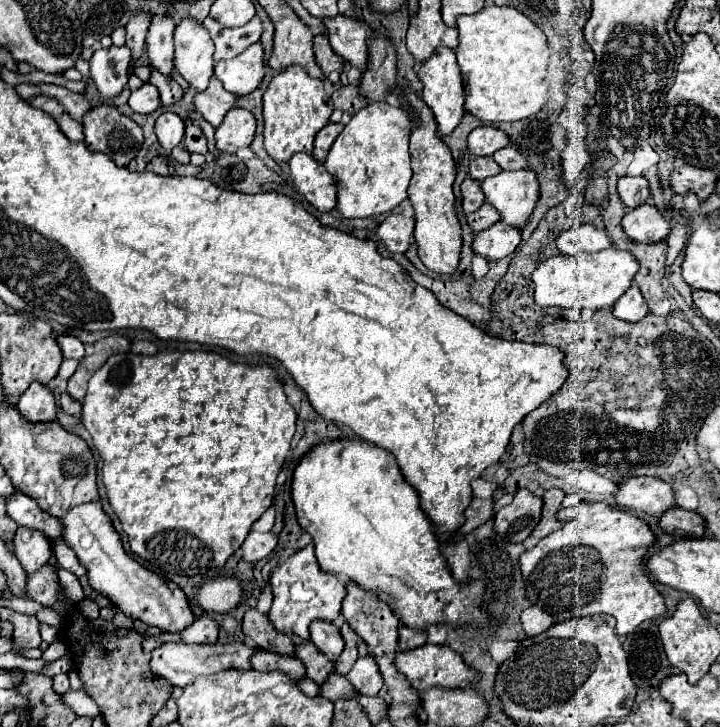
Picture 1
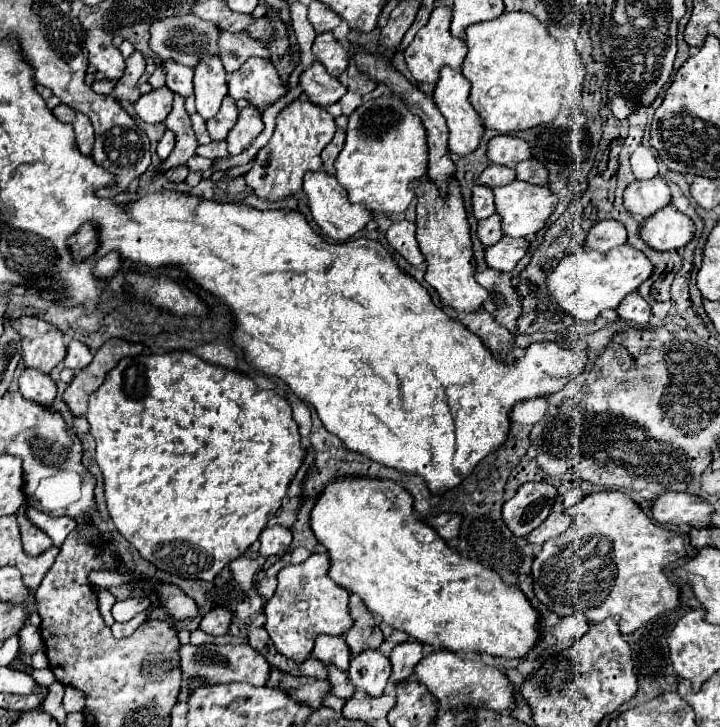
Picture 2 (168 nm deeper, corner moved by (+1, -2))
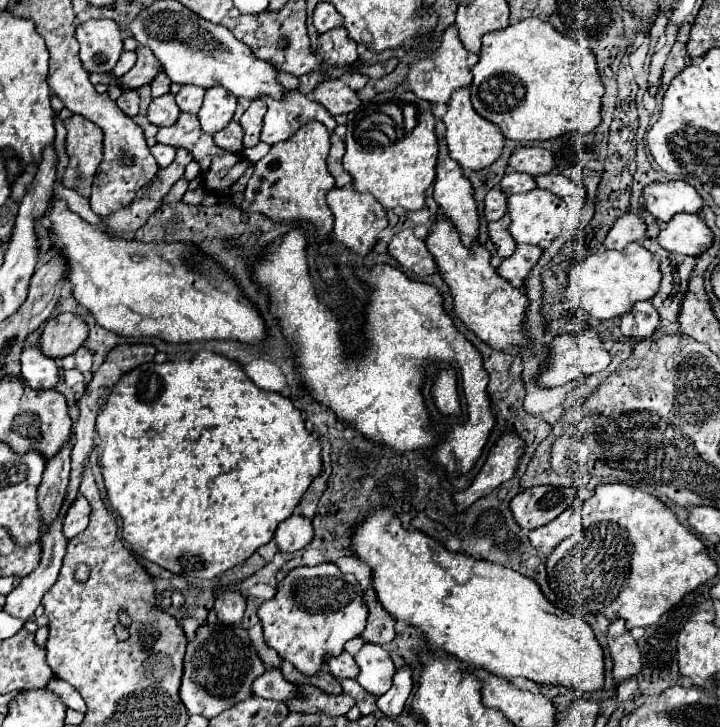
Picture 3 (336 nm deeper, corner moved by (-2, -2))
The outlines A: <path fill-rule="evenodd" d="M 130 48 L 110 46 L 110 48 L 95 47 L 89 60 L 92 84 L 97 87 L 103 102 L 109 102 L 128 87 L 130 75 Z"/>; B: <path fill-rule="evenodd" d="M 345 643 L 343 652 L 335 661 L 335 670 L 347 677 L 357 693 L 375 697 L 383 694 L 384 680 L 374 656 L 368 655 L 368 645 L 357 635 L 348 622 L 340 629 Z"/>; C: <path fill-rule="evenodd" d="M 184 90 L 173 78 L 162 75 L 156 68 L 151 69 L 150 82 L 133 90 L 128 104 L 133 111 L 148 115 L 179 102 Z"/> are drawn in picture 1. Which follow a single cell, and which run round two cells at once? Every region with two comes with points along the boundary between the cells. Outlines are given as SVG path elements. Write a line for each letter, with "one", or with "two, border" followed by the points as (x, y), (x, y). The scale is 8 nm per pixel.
A: one
B: two, border (367, 655), (361, 655), (351, 665), (346, 675)
C: two, border (149, 83), (158, 90), (163, 107)

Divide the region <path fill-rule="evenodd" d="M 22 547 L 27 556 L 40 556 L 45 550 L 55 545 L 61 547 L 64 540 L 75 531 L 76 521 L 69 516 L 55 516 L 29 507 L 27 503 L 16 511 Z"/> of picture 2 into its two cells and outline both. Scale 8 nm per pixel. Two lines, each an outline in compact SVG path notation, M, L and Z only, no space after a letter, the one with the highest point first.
M24 503L16 511L22 547L27 556L40 556L45 550L53 546L53 541L35 523L30 523L26 515L27 507L27 503Z
M27 507L26 515L30 523L35 523L53 541L53 545L61 547L64 540L75 531L76 521L69 516L55 516Z

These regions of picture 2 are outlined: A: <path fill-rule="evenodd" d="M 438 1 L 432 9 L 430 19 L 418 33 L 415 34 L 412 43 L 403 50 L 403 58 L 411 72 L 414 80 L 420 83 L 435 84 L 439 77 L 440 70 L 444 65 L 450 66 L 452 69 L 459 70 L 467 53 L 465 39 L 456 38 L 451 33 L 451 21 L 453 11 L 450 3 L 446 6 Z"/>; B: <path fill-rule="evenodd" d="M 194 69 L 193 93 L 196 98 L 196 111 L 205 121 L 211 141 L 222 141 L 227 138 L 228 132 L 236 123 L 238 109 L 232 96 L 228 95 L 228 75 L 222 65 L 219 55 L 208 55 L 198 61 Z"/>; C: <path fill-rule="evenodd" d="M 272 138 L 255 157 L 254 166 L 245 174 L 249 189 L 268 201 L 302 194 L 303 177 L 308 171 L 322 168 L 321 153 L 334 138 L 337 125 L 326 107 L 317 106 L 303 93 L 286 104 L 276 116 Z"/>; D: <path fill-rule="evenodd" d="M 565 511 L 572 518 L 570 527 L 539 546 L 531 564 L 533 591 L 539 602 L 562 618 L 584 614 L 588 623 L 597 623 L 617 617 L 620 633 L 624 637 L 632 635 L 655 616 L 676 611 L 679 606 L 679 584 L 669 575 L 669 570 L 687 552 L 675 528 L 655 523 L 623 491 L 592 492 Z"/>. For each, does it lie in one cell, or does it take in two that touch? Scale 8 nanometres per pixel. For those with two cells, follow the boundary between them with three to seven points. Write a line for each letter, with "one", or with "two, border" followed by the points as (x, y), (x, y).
A: one
B: two, border (227, 94), (220, 102), (215, 114), (205, 121)
C: one
D: one

